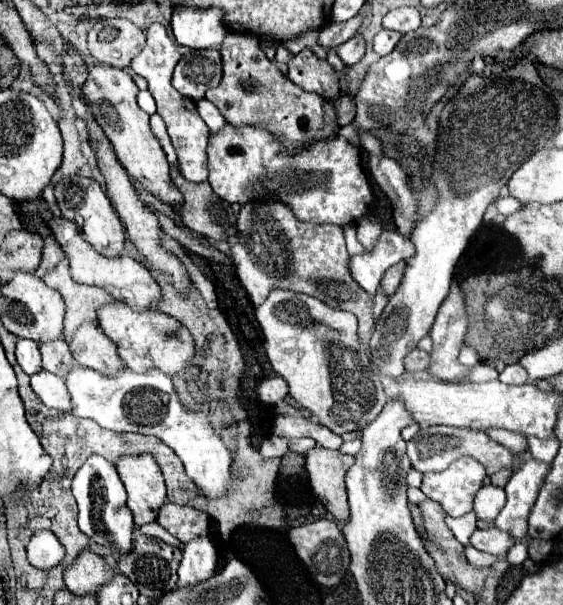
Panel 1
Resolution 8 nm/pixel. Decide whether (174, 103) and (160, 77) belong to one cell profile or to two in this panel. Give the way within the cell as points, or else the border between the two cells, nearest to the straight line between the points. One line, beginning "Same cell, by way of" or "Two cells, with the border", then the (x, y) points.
Same cell, by way of (169, 100)

